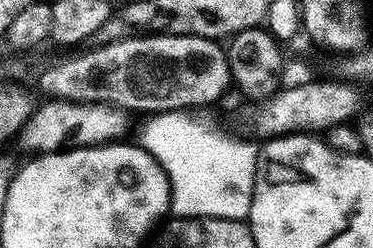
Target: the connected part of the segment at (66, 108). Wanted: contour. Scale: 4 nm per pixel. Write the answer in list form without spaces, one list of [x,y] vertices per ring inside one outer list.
[[[48,100],[37,107],[26,125],[20,131],[22,146],[34,156],[58,152],[67,146],[104,146],[117,143],[126,134],[130,126],[131,115],[121,106],[108,102],[68,102],[65,100]]]

